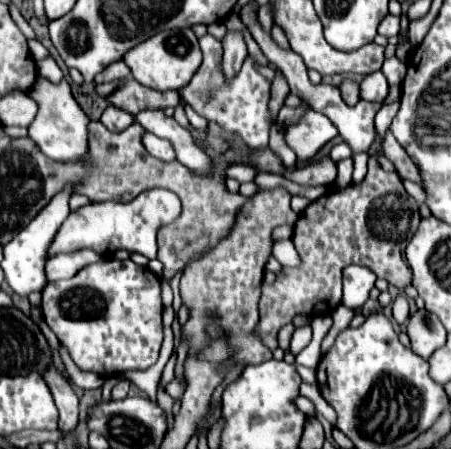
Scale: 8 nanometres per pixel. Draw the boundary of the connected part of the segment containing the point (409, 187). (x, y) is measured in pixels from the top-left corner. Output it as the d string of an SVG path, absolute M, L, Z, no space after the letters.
M403 180L403 186L408 195L412 196L419 205L425 204L426 194L417 183L410 180Z

